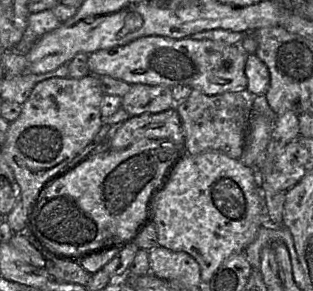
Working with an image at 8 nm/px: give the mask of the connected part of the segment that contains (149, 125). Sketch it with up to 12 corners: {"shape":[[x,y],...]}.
{"shape":[[176,108],[130,116],[111,149],[142,139],[166,139],[184,148]]}

